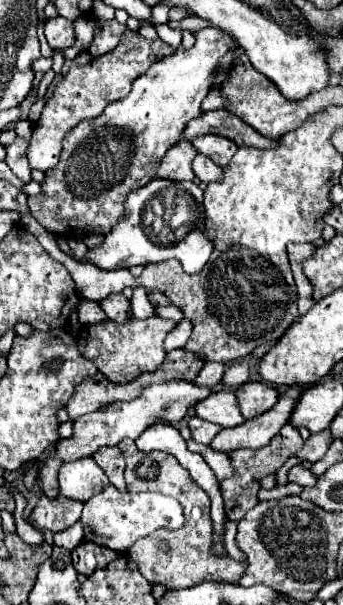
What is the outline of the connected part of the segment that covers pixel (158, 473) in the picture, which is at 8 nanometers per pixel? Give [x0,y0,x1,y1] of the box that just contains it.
[120,441,246,589]

